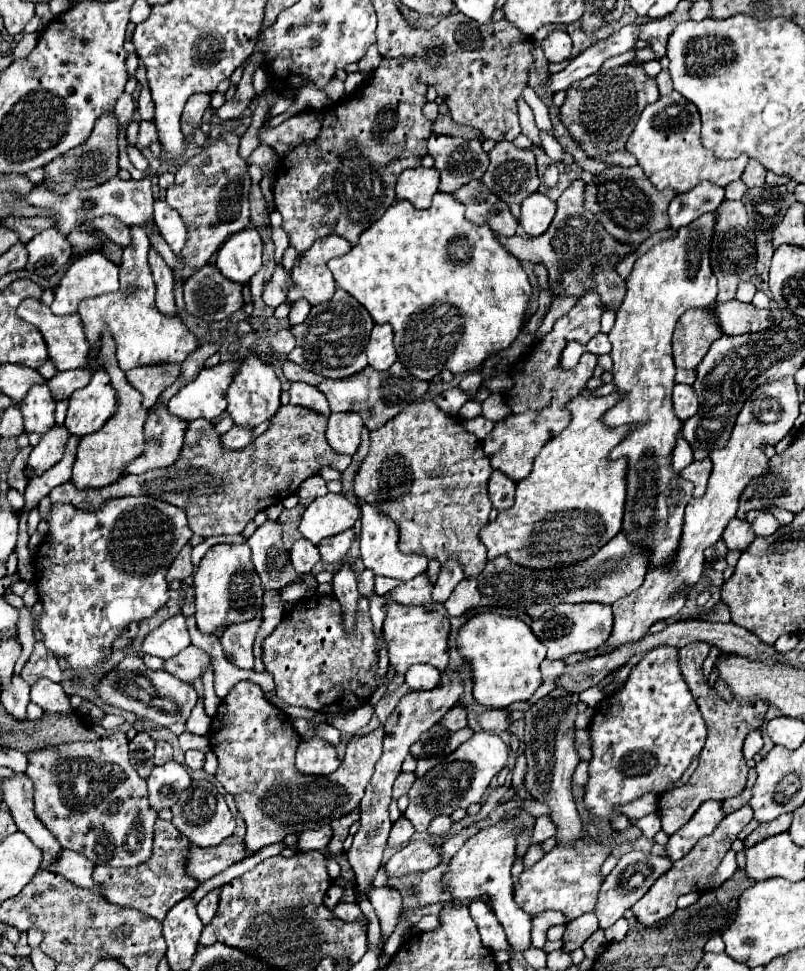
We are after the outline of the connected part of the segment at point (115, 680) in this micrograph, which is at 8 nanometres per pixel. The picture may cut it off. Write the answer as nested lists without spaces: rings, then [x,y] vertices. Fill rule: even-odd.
[[[127,654],[119,662],[119,666],[109,670],[93,690],[99,694],[99,698],[105,704],[111,704],[121,710],[133,712],[141,718],[147,718],[157,726],[169,728],[177,736],[185,730],[185,722],[193,706],[197,704],[197,692],[193,686],[185,686],[185,682],[181,682],[179,678],[175,678],[165,670],[149,670],[143,664],[141,656],[135,656],[135,654]]]

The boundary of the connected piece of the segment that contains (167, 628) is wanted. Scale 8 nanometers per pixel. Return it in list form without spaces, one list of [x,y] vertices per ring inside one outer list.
[[[177,614],[169,620],[165,620],[159,628],[155,628],[151,634],[145,636],[145,640],[141,644],[141,652],[167,660],[167,658],[173,658],[175,654],[179,654],[189,644],[191,644],[191,640],[189,640],[189,632],[185,626],[185,616]]]

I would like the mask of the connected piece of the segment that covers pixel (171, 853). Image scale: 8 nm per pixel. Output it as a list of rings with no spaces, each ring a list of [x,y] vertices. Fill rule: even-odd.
[[[157,818],[155,822],[155,838],[153,838],[153,854],[147,862],[135,868],[111,868],[111,866],[97,866],[93,878],[105,886],[105,898],[113,904],[135,908],[145,912],[159,921],[163,921],[165,914],[183,898],[199,886],[185,874],[185,854],[189,852],[189,840],[167,820]]]

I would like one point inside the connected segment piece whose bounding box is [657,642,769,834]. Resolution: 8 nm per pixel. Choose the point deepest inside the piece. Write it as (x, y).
(722, 772)

